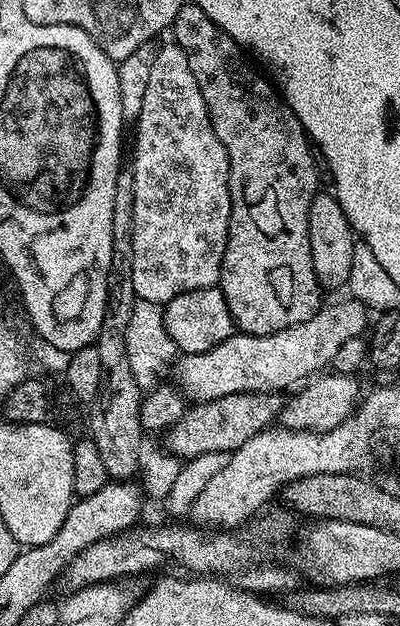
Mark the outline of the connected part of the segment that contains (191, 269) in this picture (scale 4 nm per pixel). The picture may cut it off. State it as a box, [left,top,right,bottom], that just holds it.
[130,40,232,304]

